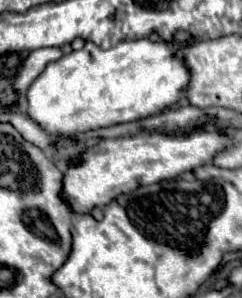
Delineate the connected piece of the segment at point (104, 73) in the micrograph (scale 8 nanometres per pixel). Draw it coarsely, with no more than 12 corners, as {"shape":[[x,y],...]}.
{"shape":[[172,41],[52,61],[28,115],[76,135],[162,113],[188,89]]}

